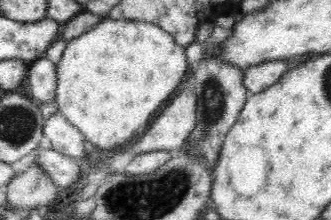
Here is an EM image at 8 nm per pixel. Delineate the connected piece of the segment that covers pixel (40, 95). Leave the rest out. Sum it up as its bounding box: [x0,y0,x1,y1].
[28,56,56,103]

